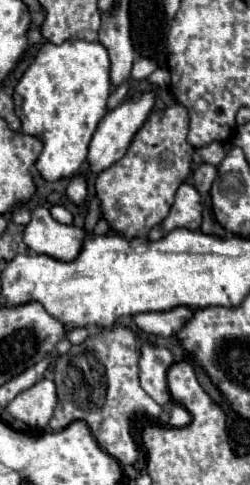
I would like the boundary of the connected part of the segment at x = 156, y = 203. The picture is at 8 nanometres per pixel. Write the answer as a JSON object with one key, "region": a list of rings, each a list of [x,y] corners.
{"region":[[[181,103],[163,111],[153,111],[145,125],[135,133],[125,157],[97,175],[95,189],[101,199],[103,217],[115,233],[125,239],[147,237],[149,229],[169,215],[175,191],[191,173],[193,147],[187,143],[187,129],[189,115]]]}

